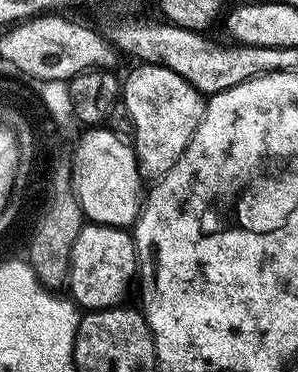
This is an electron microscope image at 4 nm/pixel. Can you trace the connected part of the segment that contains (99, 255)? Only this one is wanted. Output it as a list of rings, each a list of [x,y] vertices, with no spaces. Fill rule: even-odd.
[[[98,224],[84,225],[80,235],[73,244],[69,273],[70,297],[84,311],[107,310],[110,306],[120,305],[127,294],[127,289],[133,286],[137,274],[137,259],[135,257],[135,240],[126,229],[117,226],[100,226]]]

